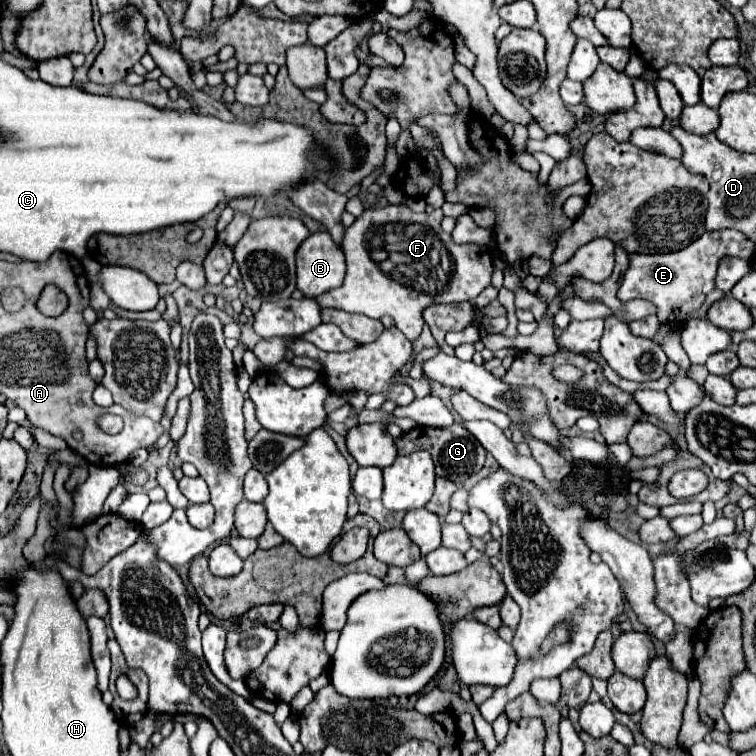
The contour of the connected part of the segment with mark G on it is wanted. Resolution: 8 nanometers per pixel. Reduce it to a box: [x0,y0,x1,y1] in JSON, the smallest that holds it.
[396,422,486,486]

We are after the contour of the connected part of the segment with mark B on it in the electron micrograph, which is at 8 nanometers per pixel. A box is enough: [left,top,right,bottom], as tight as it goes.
[296,232,346,298]

